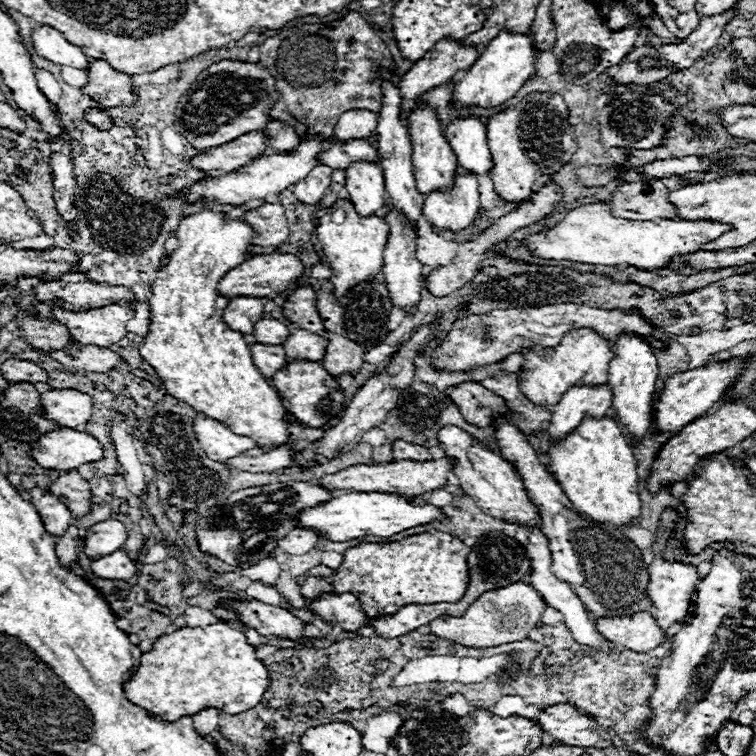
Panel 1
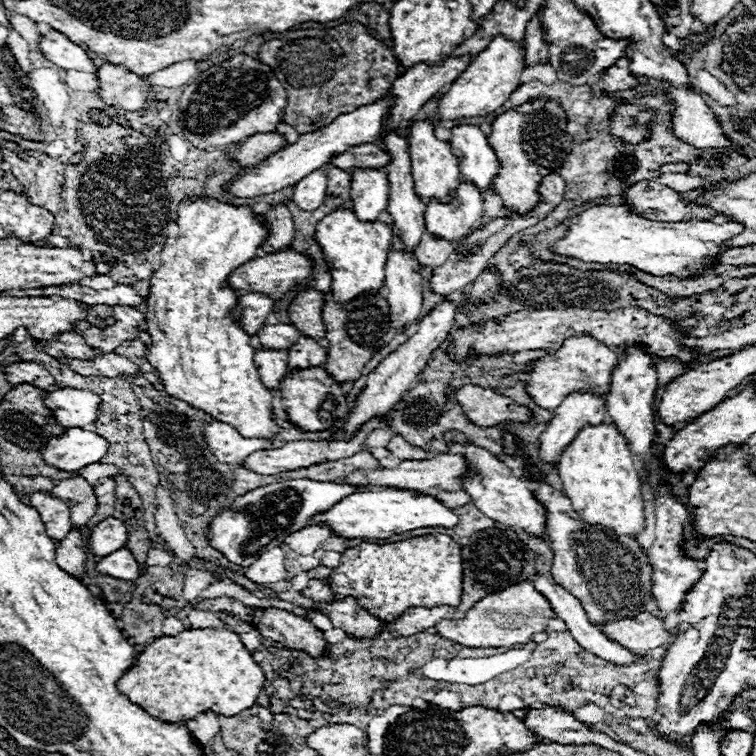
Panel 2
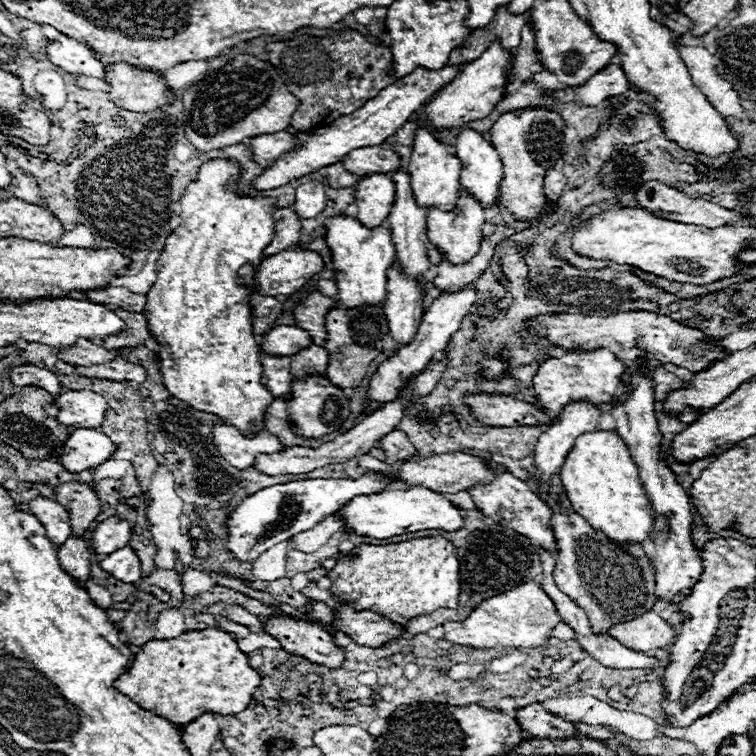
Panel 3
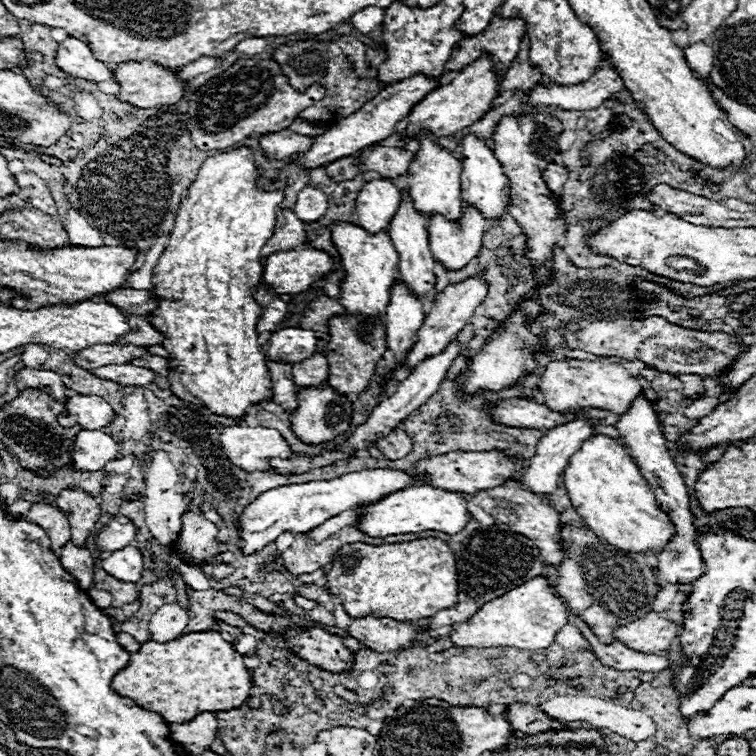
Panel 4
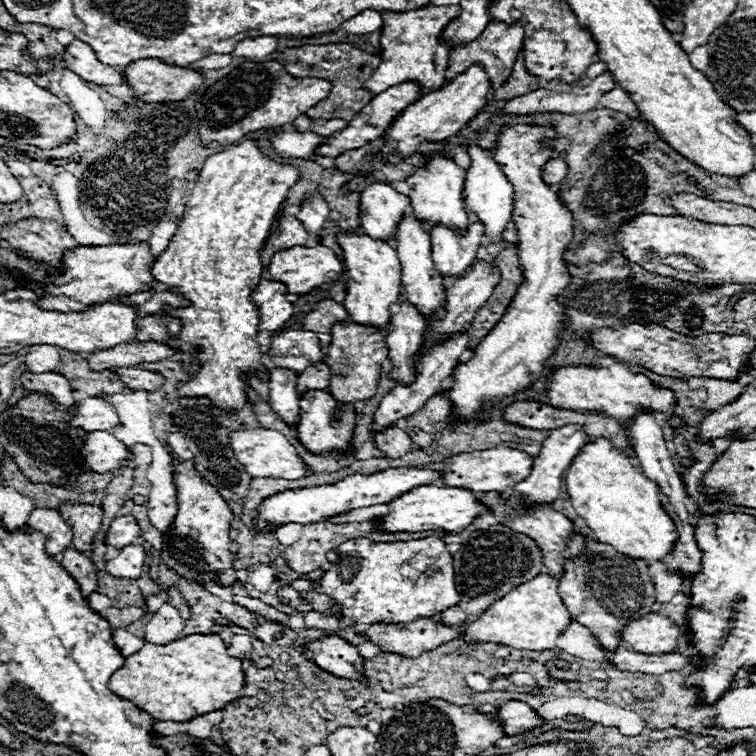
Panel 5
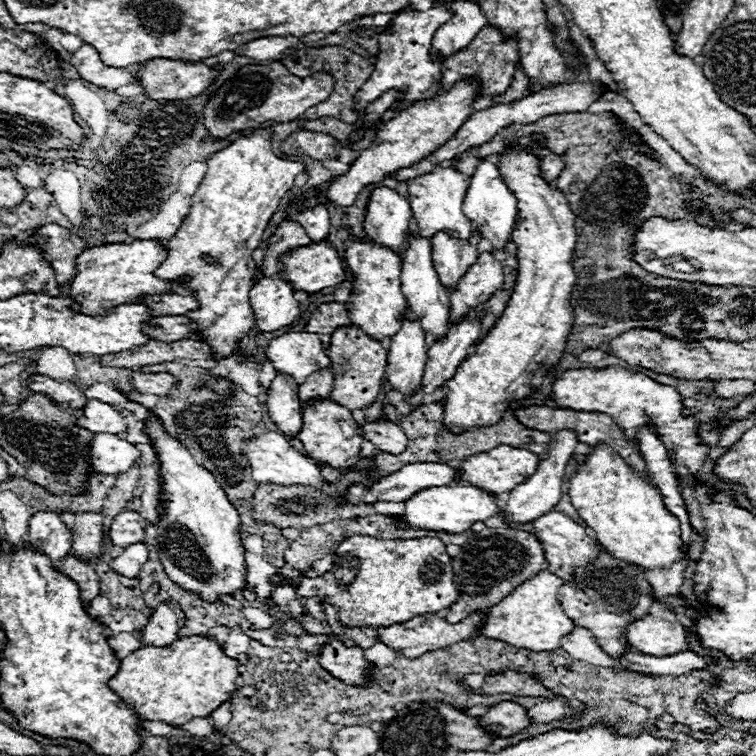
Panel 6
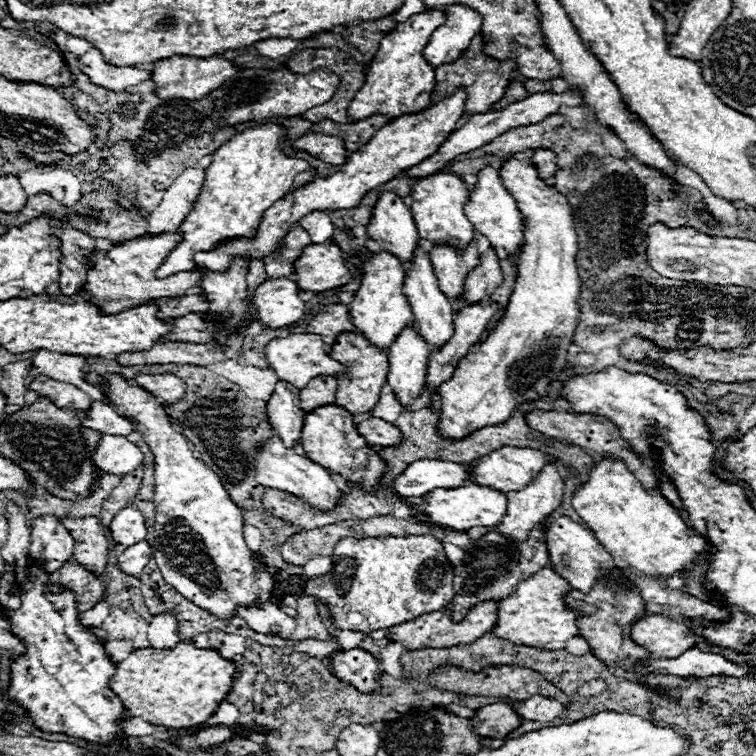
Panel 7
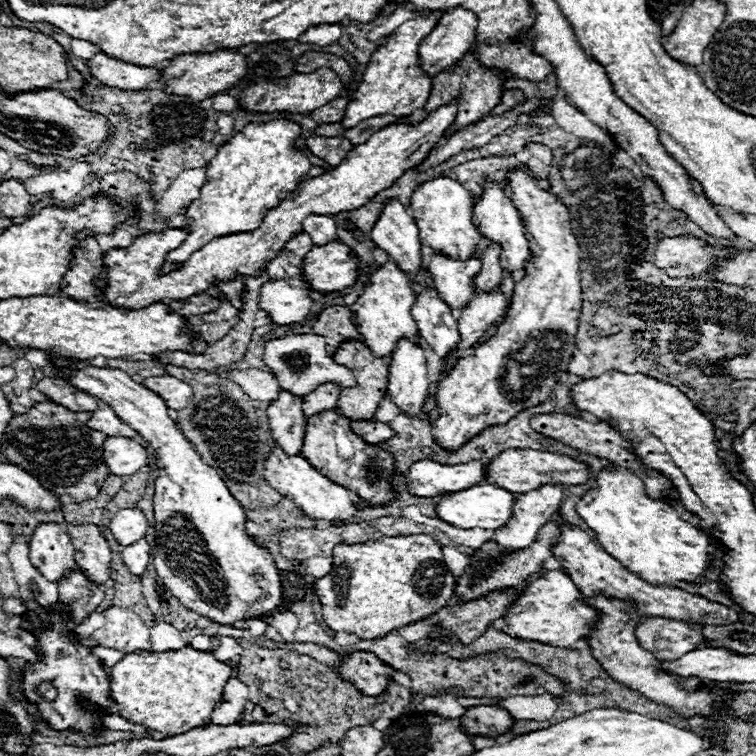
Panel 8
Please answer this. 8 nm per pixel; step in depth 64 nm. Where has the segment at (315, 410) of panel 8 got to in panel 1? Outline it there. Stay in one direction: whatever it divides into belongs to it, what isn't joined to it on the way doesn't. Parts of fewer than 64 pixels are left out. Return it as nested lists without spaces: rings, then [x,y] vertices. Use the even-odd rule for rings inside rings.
[[[292,330],[290,338],[284,342],[288,360],[320,362],[326,352],[326,338],[310,334],[308,330]]]

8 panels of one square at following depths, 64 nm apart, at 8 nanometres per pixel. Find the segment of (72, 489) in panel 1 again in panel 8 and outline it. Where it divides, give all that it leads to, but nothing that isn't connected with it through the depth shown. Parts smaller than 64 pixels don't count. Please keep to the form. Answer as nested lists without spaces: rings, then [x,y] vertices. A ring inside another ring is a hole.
[[[84,524],[84,526],[68,526],[68,536],[74,542],[74,558],[78,568],[86,574],[86,578],[92,578],[96,584],[106,584],[110,580],[110,546],[100,534],[96,524]]]

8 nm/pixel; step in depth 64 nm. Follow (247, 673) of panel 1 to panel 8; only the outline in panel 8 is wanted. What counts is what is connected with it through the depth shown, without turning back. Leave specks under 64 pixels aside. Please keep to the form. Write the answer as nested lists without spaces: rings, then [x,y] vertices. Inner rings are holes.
[[[190,646],[174,650],[174,652],[142,652],[142,654],[126,654],[116,666],[110,670],[110,696],[116,702],[118,716],[140,724],[148,730],[148,734],[162,734],[176,736],[184,734],[196,726],[208,726],[210,714],[216,704],[222,700],[224,686],[232,676],[232,668],[224,662],[218,662],[210,652],[198,652]]]

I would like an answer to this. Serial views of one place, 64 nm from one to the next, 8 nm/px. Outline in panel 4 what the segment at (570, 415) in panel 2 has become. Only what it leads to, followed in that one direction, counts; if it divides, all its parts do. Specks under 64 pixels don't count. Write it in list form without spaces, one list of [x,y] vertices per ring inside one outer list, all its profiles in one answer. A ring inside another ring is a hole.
[[[578,414],[578,420],[574,420],[574,422],[566,422],[562,426],[550,428],[548,434],[540,438],[538,448],[536,448],[536,456],[530,458],[530,466],[528,466],[526,474],[524,474],[524,478],[520,480],[522,486],[526,490],[532,490],[534,494],[542,494],[542,496],[552,494],[558,488],[560,480],[562,480],[562,472],[568,466],[570,456],[576,450],[580,450],[582,442],[588,440],[588,436],[592,436],[592,424],[584,414]]]

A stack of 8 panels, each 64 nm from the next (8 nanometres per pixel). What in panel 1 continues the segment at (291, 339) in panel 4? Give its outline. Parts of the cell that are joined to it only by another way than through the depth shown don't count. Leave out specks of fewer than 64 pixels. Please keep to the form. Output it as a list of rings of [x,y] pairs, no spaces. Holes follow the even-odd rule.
[[[262,318],[256,322],[254,326],[254,338],[258,342],[264,342],[264,344],[284,344],[288,340],[288,334],[290,334],[290,328],[278,320],[268,320],[268,318]]]

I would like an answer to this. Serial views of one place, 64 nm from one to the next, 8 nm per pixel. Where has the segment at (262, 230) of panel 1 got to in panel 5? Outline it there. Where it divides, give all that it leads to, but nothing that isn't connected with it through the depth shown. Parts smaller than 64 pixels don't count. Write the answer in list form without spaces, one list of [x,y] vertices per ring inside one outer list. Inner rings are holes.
[[[284,214],[280,218],[280,226],[278,230],[268,238],[268,244],[264,246],[262,254],[260,254],[260,260],[262,260],[262,266],[264,270],[270,266],[270,260],[276,252],[280,250],[288,250],[292,246],[306,246],[310,240],[310,234],[304,230],[302,222],[296,218],[296,216],[290,216],[290,214]]]

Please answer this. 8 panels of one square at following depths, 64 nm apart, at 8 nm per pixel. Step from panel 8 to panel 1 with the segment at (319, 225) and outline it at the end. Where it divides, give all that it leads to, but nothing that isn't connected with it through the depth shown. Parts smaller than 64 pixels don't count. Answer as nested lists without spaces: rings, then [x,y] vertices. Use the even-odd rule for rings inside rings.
[[[318,164],[310,170],[310,174],[306,178],[302,178],[300,182],[294,184],[294,196],[302,204],[316,206],[322,200],[324,190],[330,186],[330,178],[332,178],[332,168]]]

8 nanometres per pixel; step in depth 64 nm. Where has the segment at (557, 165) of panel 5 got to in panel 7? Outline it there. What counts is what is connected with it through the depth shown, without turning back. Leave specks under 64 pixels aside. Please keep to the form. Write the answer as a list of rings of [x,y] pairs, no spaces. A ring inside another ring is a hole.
[[[536,148],[534,150],[534,156],[530,158],[530,162],[536,166],[540,178],[544,178],[544,180],[552,178],[554,172],[556,172],[556,154],[552,150]]]

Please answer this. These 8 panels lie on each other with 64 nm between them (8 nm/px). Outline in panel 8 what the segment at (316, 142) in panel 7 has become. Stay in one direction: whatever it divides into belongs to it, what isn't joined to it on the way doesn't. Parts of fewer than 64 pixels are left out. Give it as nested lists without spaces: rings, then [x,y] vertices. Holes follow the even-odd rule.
[[[312,136],[306,140],[310,152],[322,160],[326,160],[330,166],[338,166],[344,156],[352,150],[352,142],[344,136],[326,138],[326,136]]]

